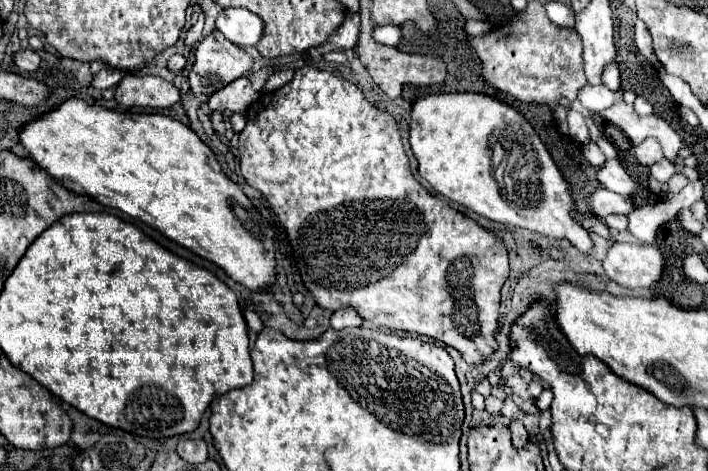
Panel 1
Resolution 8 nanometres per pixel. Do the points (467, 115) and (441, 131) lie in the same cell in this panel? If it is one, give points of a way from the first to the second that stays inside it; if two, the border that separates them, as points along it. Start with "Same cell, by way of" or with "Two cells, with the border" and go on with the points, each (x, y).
Same cell, by way of (453, 124)

